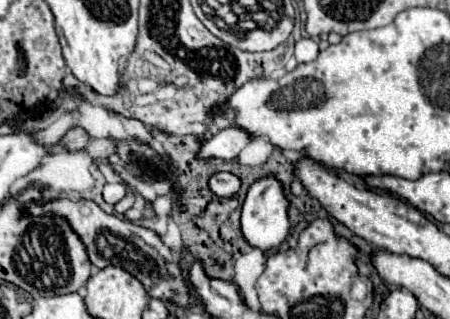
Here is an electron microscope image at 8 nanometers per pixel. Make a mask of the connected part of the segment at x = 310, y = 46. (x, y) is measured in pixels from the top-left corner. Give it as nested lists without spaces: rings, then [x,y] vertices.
[[[301,39],[295,45],[295,59],[299,63],[311,63],[319,55],[319,45],[313,39]]]

